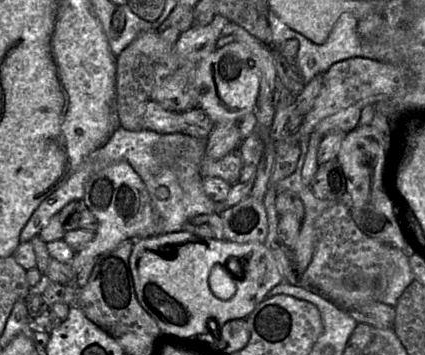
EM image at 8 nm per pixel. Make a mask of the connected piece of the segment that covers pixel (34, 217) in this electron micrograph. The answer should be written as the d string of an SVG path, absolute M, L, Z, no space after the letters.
M120 126L104 146L92 153L62 186L39 204L21 230L19 241L26 242L37 236L50 218L66 204L83 199L85 183L91 175L119 161L128 162L146 185L156 213L156 235L181 231L182 226L197 215L220 214L230 207L211 200L205 194L198 176L205 150L206 140L190 135L131 131Z

